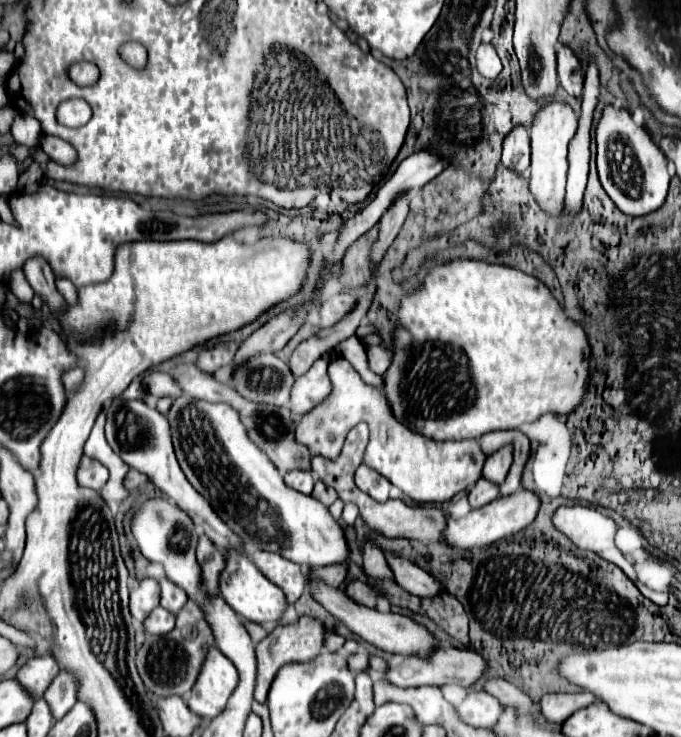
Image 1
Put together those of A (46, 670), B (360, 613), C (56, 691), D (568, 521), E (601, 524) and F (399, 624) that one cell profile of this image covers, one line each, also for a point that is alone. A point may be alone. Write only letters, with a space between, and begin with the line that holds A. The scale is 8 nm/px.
A
B F
C
D E

